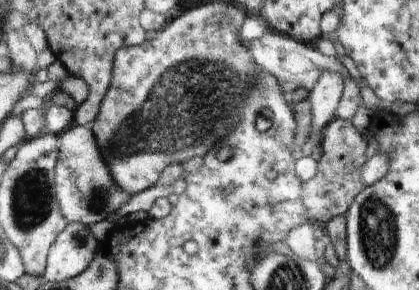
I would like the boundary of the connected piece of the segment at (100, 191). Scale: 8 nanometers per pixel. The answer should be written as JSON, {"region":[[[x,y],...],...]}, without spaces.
{"region":[[[78,125],[78,127],[70,127],[70,131],[66,130],[66,133],[60,135],[60,155],[64,159],[59,159],[58,167],[55,170],[56,193],[63,215],[70,223],[78,222],[88,226],[98,223],[98,221],[104,221],[104,219],[110,219],[122,205],[132,198],[132,195],[118,190],[118,187],[114,185],[112,175],[108,171],[108,165],[102,159],[100,151],[96,149],[96,139],[94,139],[90,129],[92,127]]]}

